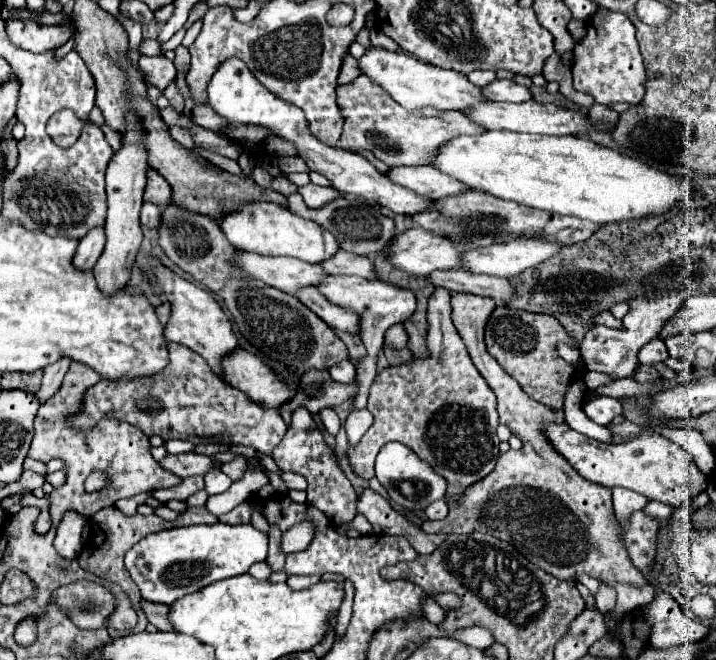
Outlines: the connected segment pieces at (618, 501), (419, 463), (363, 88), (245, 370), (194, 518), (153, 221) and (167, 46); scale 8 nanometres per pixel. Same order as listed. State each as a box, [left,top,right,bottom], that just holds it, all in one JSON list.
[[612,488,648,520],[376,442,448,512],[336,76,484,166],[222,348,294,408],[78,506,218,635],[140,204,162,228],[159,28,186,55]]

